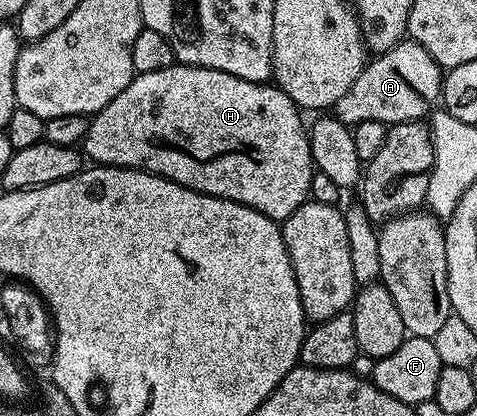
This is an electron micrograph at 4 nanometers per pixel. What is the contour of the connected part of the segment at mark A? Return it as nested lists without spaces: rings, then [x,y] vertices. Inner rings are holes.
[[[402,40],[374,58],[377,59],[374,62],[372,59],[363,72],[359,72],[359,80],[339,96],[335,117],[350,128],[367,120],[396,124],[424,119],[434,105],[432,102],[440,99],[443,81],[443,67],[433,59],[431,52],[417,42]]]

